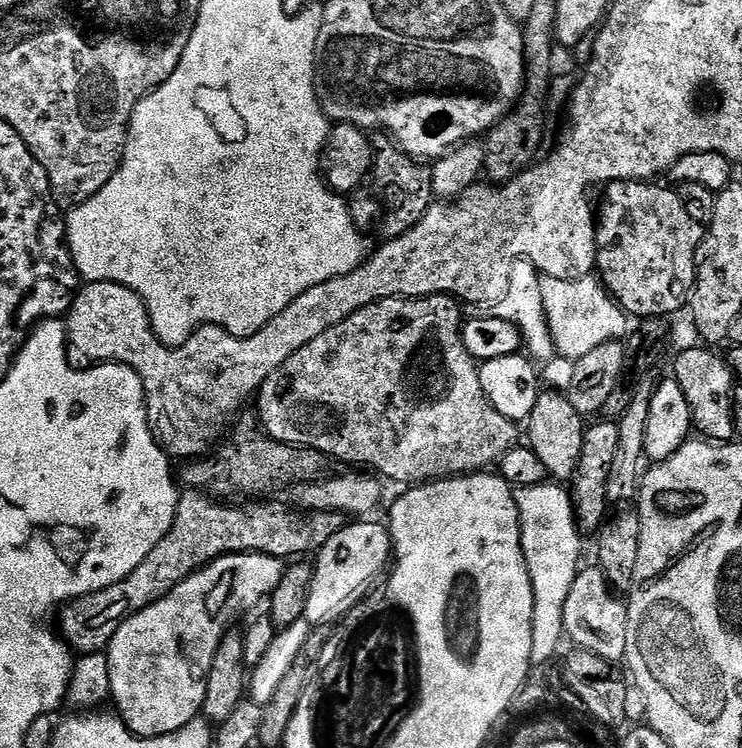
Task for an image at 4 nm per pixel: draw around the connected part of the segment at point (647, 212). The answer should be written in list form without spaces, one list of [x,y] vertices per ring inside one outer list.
[[[613,180],[603,189],[604,201],[598,204],[598,219],[594,224],[594,255],[598,269],[599,279],[629,317],[642,316],[641,318],[666,318],[671,312],[676,312],[680,307],[689,303],[692,290],[696,286],[696,251],[700,248],[700,241],[704,239],[705,229],[694,217],[688,213],[686,205],[680,201],[680,196],[671,187],[659,188],[656,182],[641,182],[639,180]]]

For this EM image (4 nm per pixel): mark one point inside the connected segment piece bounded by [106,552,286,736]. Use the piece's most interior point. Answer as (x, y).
(159, 662)

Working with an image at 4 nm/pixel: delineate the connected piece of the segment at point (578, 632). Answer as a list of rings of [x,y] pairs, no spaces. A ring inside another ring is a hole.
[[[588,566],[581,567],[580,572],[574,578],[574,586],[570,586],[570,598],[566,598],[566,614],[564,615],[564,632],[573,640],[577,649],[593,652],[602,658],[613,662],[624,660],[626,654],[626,626],[628,625],[628,605],[623,599],[616,596],[612,585],[608,583],[607,578],[601,567]]]

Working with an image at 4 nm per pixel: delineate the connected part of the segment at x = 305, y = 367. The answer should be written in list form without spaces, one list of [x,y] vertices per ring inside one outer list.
[[[447,294],[423,298],[395,296],[389,300],[374,302],[362,310],[350,314],[350,318],[338,322],[338,326],[318,334],[318,338],[314,338],[314,342],[302,346],[302,350],[298,350],[298,354],[286,358],[286,362],[282,362],[282,366],[278,366],[278,370],[274,370],[262,382],[254,397],[256,412],[260,415],[259,427],[263,428],[270,438],[276,439],[280,443],[313,448],[336,462],[345,460],[348,464],[365,464],[368,467],[365,469],[379,474],[385,481],[387,481],[386,479],[397,480],[398,483],[404,484],[400,486],[415,486],[425,482],[442,480],[449,476],[476,474],[481,470],[491,469],[488,467],[491,464],[493,467],[500,461],[506,454],[506,450],[517,447],[519,440],[516,439],[519,436],[521,439],[522,432],[521,429],[520,432],[516,429],[519,428],[517,421],[506,418],[506,414],[498,414],[498,410],[494,410],[490,398],[486,398],[480,381],[478,361],[472,357],[470,350],[464,345],[465,317],[460,316],[459,307],[461,308],[461,305],[456,297]]]

